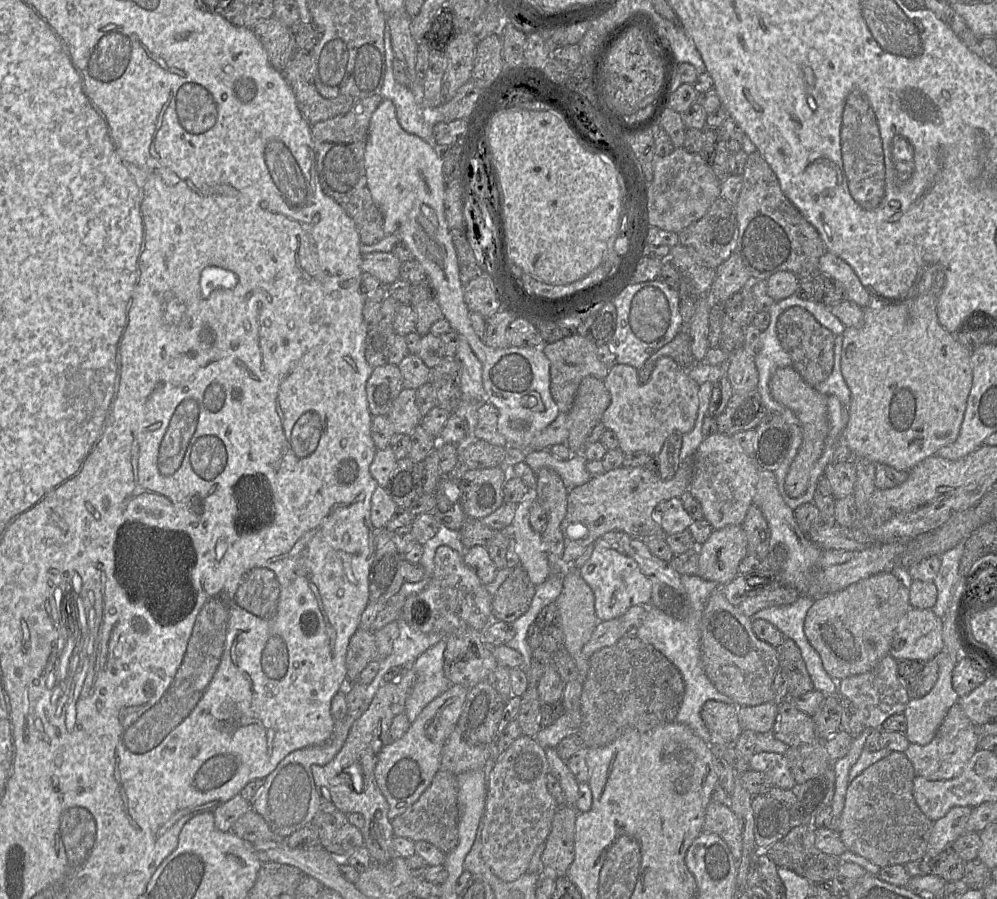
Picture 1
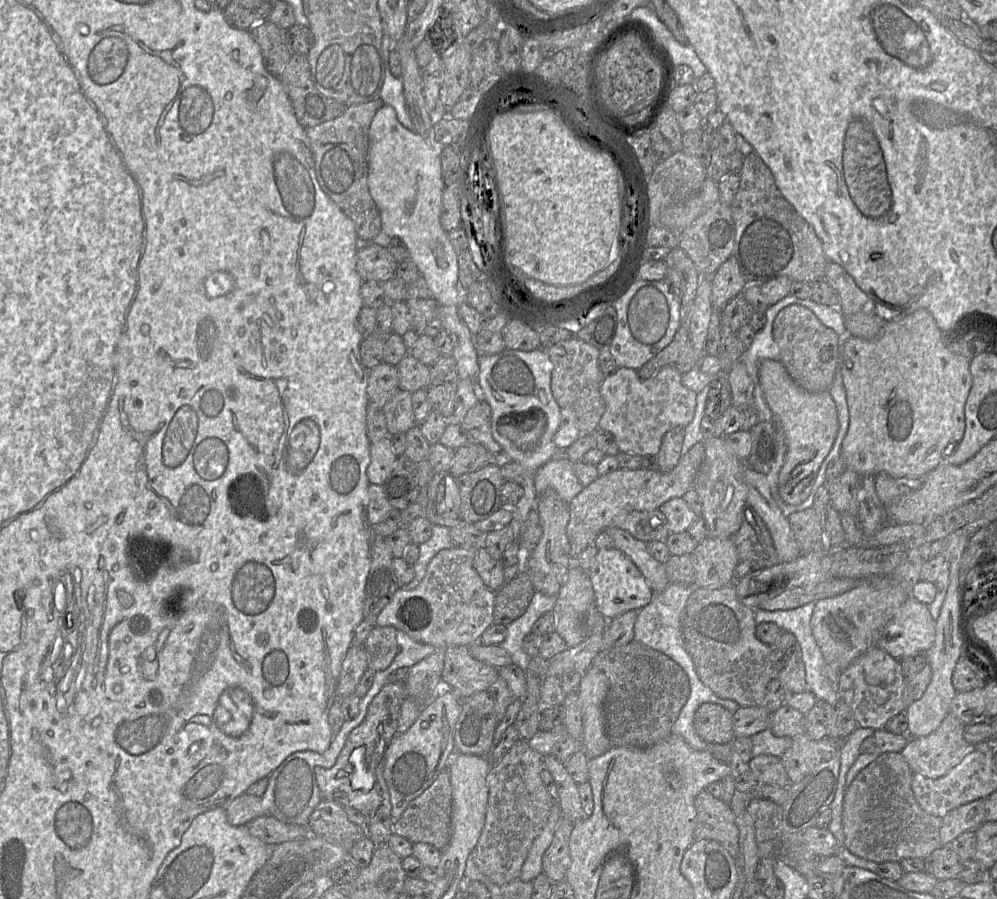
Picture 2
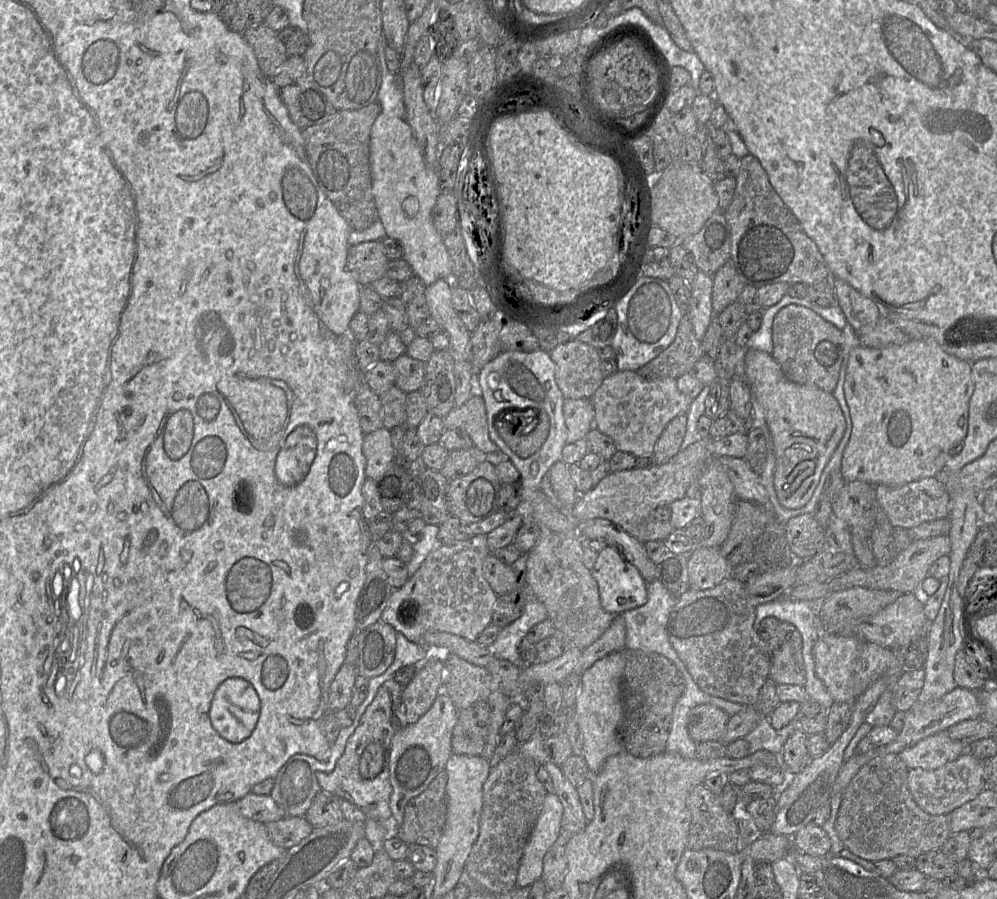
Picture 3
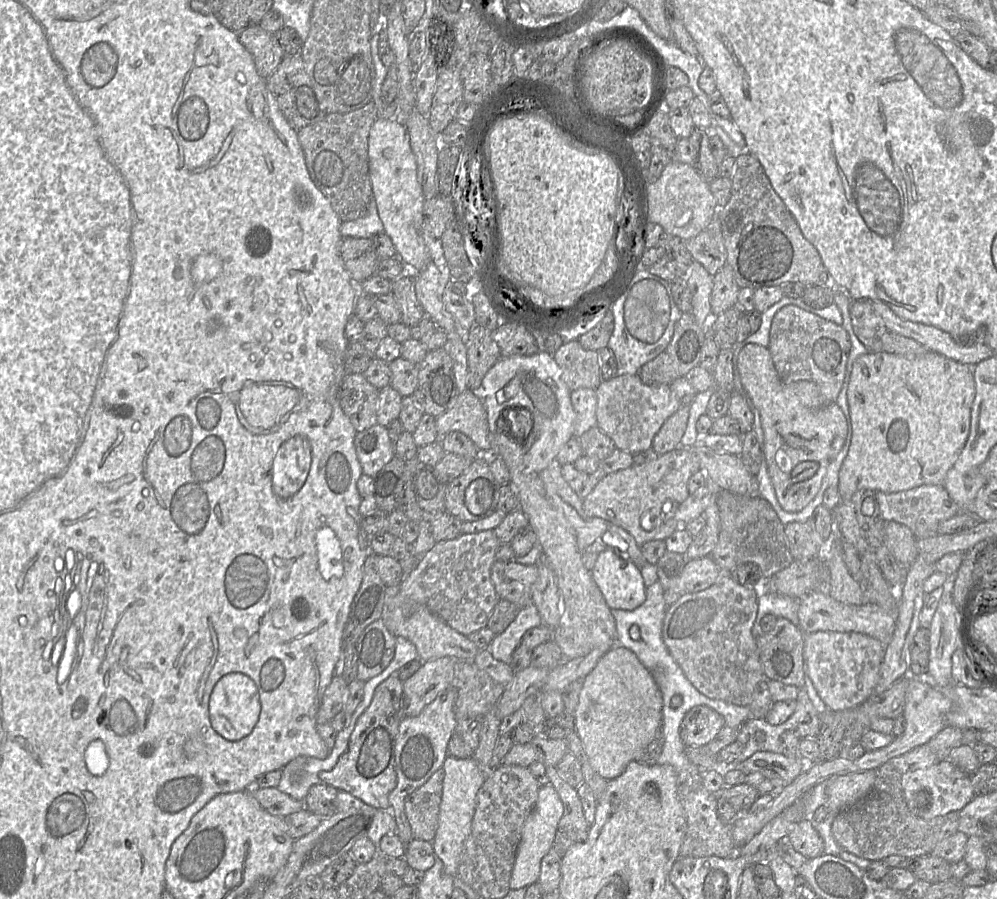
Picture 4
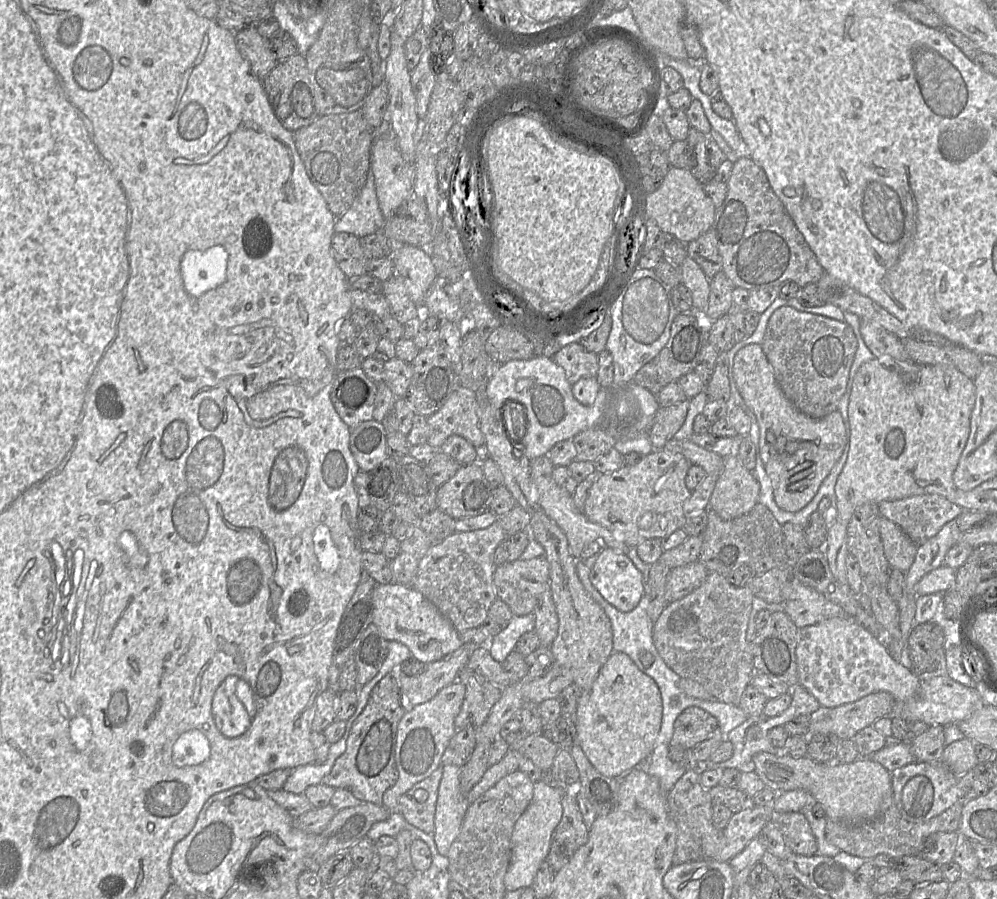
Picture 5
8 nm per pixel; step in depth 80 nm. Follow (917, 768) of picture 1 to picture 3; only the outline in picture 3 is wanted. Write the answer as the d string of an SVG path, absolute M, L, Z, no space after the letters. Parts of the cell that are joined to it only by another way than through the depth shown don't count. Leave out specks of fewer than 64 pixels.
M947 731L922 739L898 754L909 769L935 770L956 760L968 747L952 740Z

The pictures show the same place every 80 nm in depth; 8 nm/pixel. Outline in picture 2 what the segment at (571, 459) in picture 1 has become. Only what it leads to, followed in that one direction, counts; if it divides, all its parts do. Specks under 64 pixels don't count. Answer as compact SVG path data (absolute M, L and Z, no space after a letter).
M560 451L559 456L541 466L535 474L538 497L546 490L553 490L569 504L584 488L576 476L575 463L564 456L564 451Z

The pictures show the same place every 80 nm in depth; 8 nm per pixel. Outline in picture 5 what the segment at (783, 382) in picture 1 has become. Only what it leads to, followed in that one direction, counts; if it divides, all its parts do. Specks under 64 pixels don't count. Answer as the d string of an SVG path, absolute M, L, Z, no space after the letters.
M749 344L741 348L734 360L733 378L744 403L756 417L759 429L759 453L772 484L777 506L786 512L795 513L803 509L817 494L820 485L843 454L846 443L846 427L838 410L821 419L812 419L801 413L784 395L778 385L773 368L760 344Z

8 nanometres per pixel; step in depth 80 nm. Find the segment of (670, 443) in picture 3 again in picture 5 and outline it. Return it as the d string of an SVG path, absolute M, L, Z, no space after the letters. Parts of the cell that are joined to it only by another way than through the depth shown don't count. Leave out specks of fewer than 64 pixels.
M689 400L659 407L652 424L649 427L648 438L654 450L664 449L666 444L674 439L682 427L689 409Z

